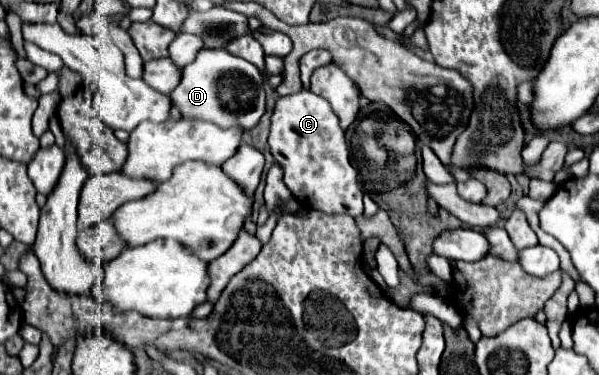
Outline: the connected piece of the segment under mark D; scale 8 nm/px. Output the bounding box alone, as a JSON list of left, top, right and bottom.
[170,48,266,130]

